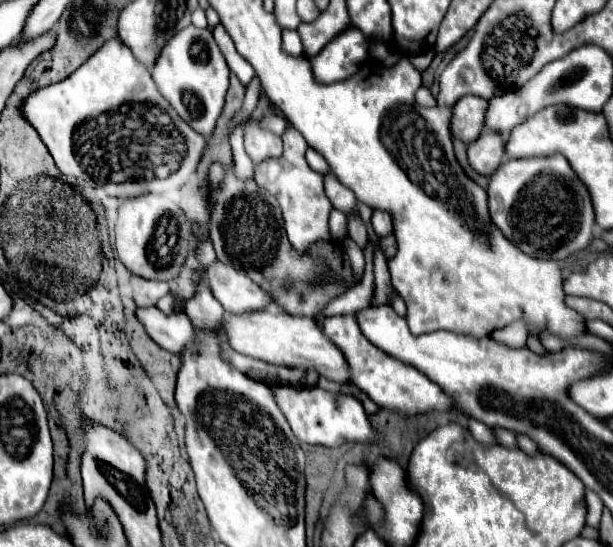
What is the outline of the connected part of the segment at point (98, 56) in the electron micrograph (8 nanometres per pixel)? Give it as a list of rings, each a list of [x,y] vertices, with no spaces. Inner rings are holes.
[[[118,38],[108,40],[98,52],[94,52],[94,56],[90,56],[90,60],[86,60],[86,64],[60,84],[50,84],[32,92],[22,100],[18,110],[24,114],[26,122],[36,128],[62,174],[82,178],[90,186],[102,188],[108,196],[134,198],[144,192],[162,194],[170,188],[184,186],[194,176],[206,146],[206,140],[182,122],[182,118],[160,96],[150,72],[138,64],[130,48],[126,48]]]

